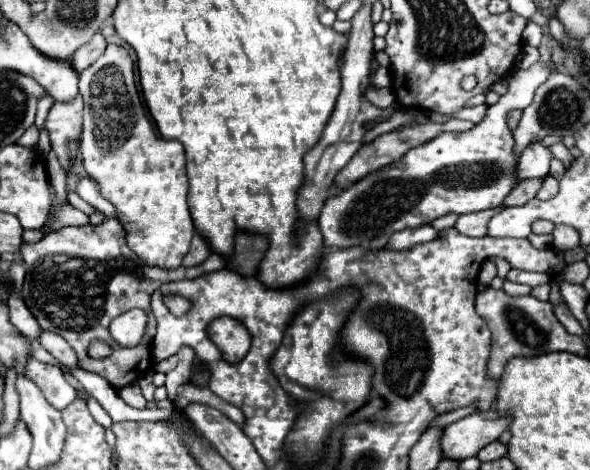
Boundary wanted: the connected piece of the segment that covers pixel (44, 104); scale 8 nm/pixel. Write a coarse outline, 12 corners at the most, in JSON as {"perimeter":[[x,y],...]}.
{"perimeter":[[47,95],[37,103],[35,125],[39,131],[54,99]]}

